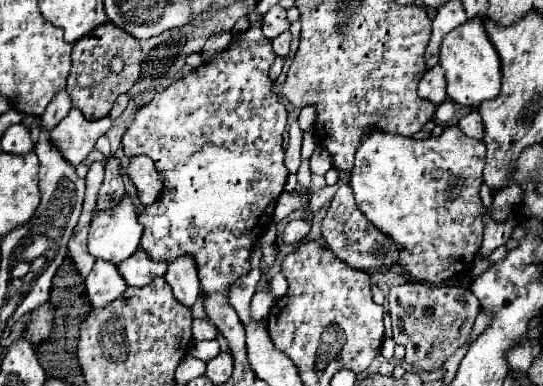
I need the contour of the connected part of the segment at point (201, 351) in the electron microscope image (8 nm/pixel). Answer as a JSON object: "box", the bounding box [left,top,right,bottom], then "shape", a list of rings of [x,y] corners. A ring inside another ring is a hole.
{"box":[189,340,221,362],"shape":[[[211,340],[211,342],[193,342],[193,346],[191,346],[189,352],[195,354],[195,358],[199,358],[199,360],[209,362],[209,360],[215,358],[221,350],[219,350],[217,340]]]}

